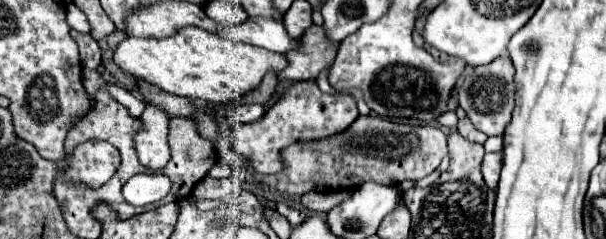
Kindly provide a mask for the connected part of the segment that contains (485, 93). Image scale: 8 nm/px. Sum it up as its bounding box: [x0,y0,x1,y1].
[458,57,514,135]

